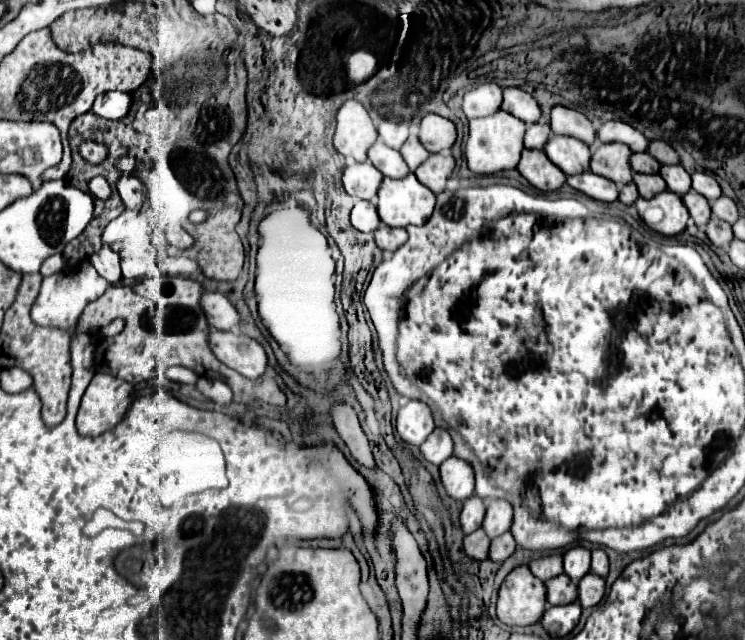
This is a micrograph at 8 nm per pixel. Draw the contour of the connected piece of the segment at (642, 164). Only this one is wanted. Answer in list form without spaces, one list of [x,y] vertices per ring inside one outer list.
[[[648,152],[632,154],[630,164],[632,164],[632,170],[634,170],[634,172],[642,172],[642,174],[658,174],[658,172],[660,172],[660,166],[662,166],[662,164],[660,164],[656,158],[652,158]]]

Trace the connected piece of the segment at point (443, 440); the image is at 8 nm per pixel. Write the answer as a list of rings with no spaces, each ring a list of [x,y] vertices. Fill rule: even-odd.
[[[434,428],[434,432],[420,446],[422,456],[428,462],[436,464],[436,466],[440,466],[442,460],[446,460],[448,456],[452,456],[452,448],[454,448],[454,442],[452,442],[448,430],[444,430],[444,428]]]

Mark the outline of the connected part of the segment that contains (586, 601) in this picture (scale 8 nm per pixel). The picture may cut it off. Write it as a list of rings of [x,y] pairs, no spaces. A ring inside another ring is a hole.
[[[588,572],[580,582],[578,582],[578,602],[582,608],[596,606],[606,592],[606,580],[602,576],[596,576]]]

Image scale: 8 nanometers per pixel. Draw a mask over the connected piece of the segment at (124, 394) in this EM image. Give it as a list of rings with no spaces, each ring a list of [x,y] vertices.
[[[98,372],[82,396],[76,426],[84,436],[96,436],[114,428],[132,404],[132,386],[116,376]]]

